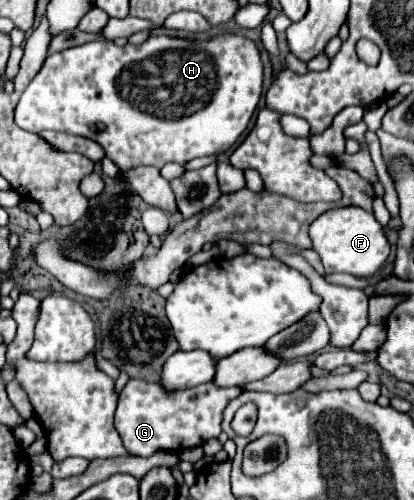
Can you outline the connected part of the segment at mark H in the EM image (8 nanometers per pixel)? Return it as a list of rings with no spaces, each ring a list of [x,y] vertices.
[[[222,34],[210,40],[194,42],[194,40],[184,40],[184,38],[168,38],[168,36],[150,36],[146,42],[140,46],[126,44],[124,48],[118,48],[114,42],[88,42],[76,48],[68,48],[64,52],[50,54],[42,66],[42,70],[36,74],[36,78],[28,84],[24,94],[20,96],[20,102],[16,106],[16,124],[28,132],[44,132],[44,130],[58,130],[58,132],[68,132],[68,134],[78,134],[78,136],[88,136],[90,140],[96,140],[104,150],[110,160],[118,164],[120,170],[124,168],[136,168],[136,164],[148,164],[162,168],[168,162],[190,162],[192,158],[198,156],[214,156],[220,152],[226,152],[246,130],[258,100],[262,94],[262,62],[258,48],[252,40],[236,34]]]

